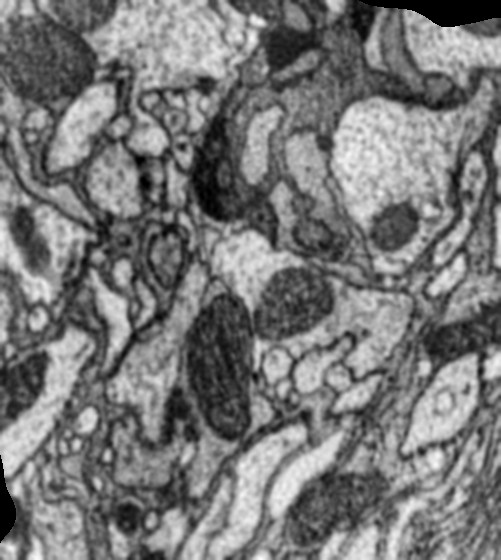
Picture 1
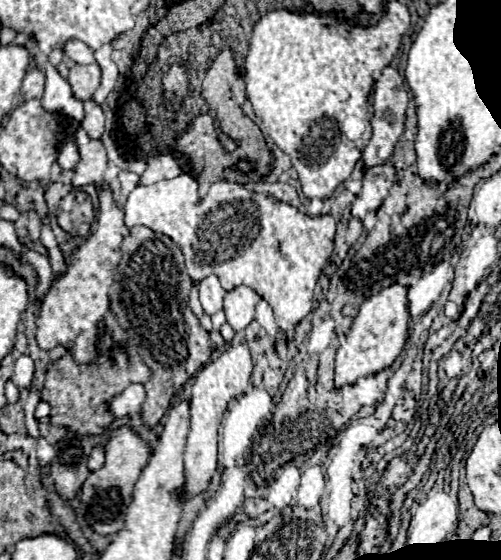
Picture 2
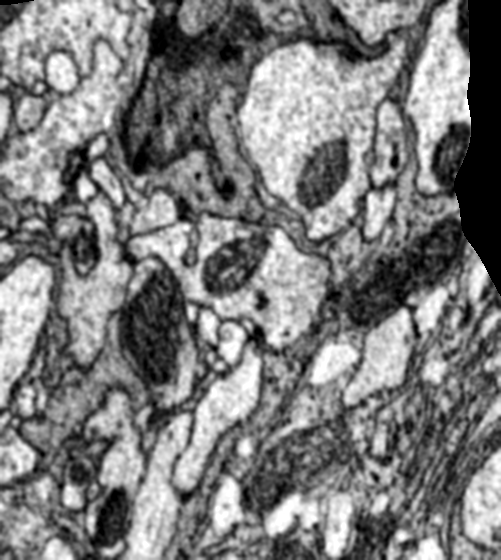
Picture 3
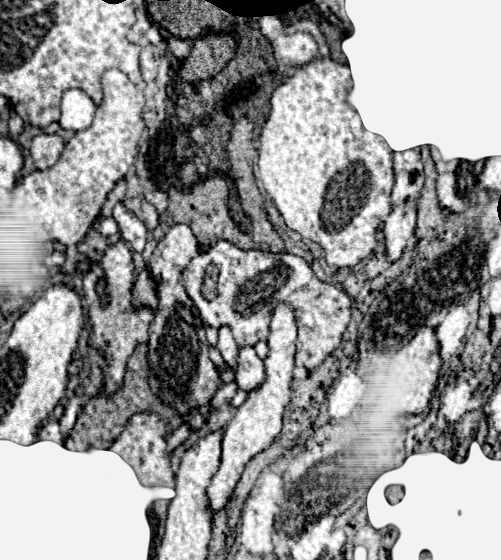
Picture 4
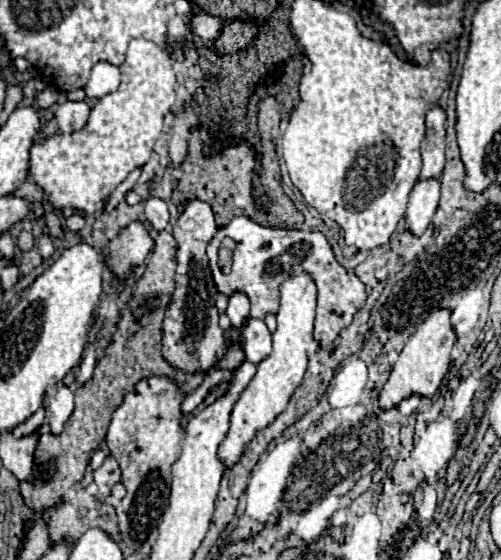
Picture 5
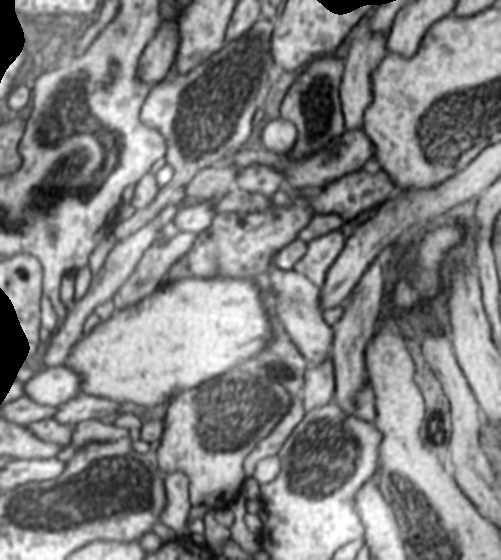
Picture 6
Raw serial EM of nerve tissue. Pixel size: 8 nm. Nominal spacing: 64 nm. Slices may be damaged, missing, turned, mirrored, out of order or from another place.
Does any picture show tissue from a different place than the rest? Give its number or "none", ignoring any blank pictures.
6

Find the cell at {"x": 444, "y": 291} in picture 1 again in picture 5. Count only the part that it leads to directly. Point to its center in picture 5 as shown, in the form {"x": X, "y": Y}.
{"x": 426, "y": 195}

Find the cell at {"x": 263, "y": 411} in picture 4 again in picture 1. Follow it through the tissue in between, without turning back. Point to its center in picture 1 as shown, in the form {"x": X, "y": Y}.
{"x": 260, "y": 462}

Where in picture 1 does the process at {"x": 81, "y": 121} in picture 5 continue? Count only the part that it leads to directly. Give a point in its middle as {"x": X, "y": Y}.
{"x": 119, "y": 129}

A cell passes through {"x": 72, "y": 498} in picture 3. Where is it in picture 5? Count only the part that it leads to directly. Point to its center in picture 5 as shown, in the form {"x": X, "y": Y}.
{"x": 109, "y": 474}

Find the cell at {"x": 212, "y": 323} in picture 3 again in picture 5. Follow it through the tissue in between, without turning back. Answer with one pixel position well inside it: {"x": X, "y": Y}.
{"x": 239, "y": 305}

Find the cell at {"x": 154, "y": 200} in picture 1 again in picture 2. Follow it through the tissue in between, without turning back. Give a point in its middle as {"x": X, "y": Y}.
{"x": 69, "y": 157}

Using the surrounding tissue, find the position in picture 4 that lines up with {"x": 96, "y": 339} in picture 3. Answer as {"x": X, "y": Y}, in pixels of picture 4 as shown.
{"x": 119, "y": 376}

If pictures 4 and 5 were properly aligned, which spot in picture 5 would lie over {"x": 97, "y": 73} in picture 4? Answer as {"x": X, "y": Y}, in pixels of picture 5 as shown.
{"x": 126, "y": 43}

